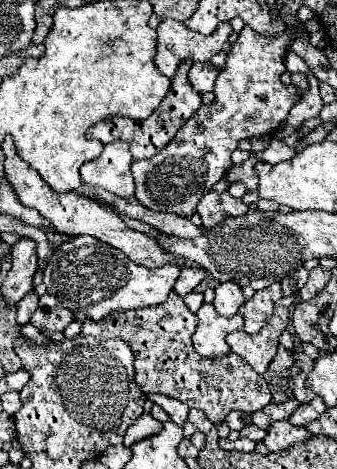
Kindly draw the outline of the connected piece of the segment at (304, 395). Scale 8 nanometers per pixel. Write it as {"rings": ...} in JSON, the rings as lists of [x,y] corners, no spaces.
{"rings":[[[294,381],[294,384],[293,395],[301,404],[309,403],[317,396],[310,388],[304,388],[306,381]]]}

